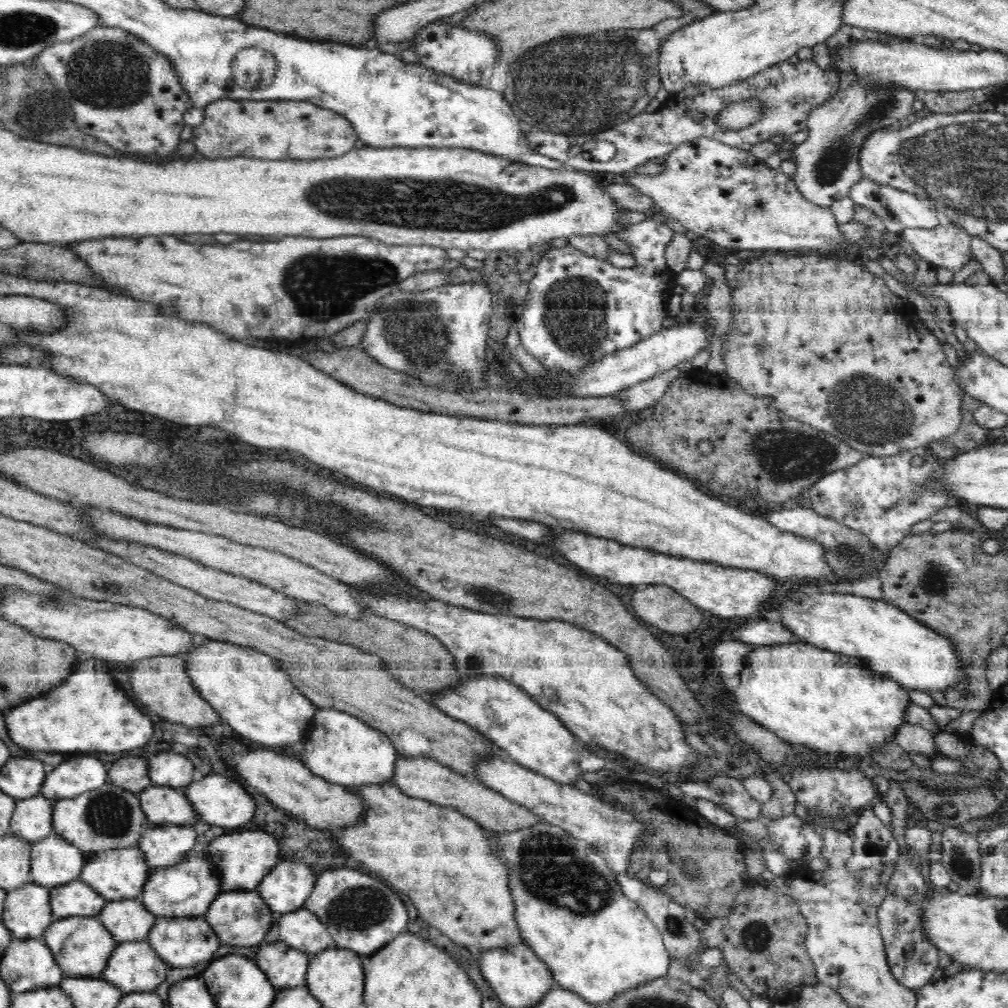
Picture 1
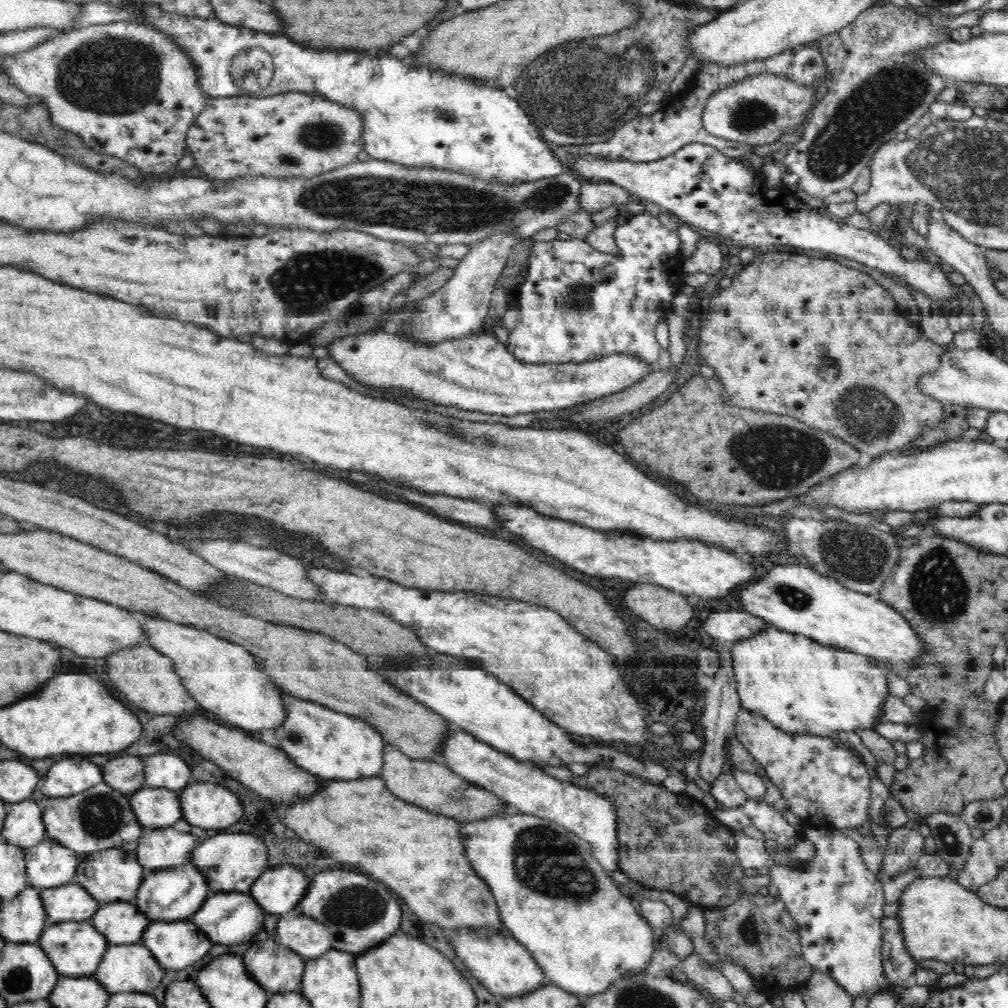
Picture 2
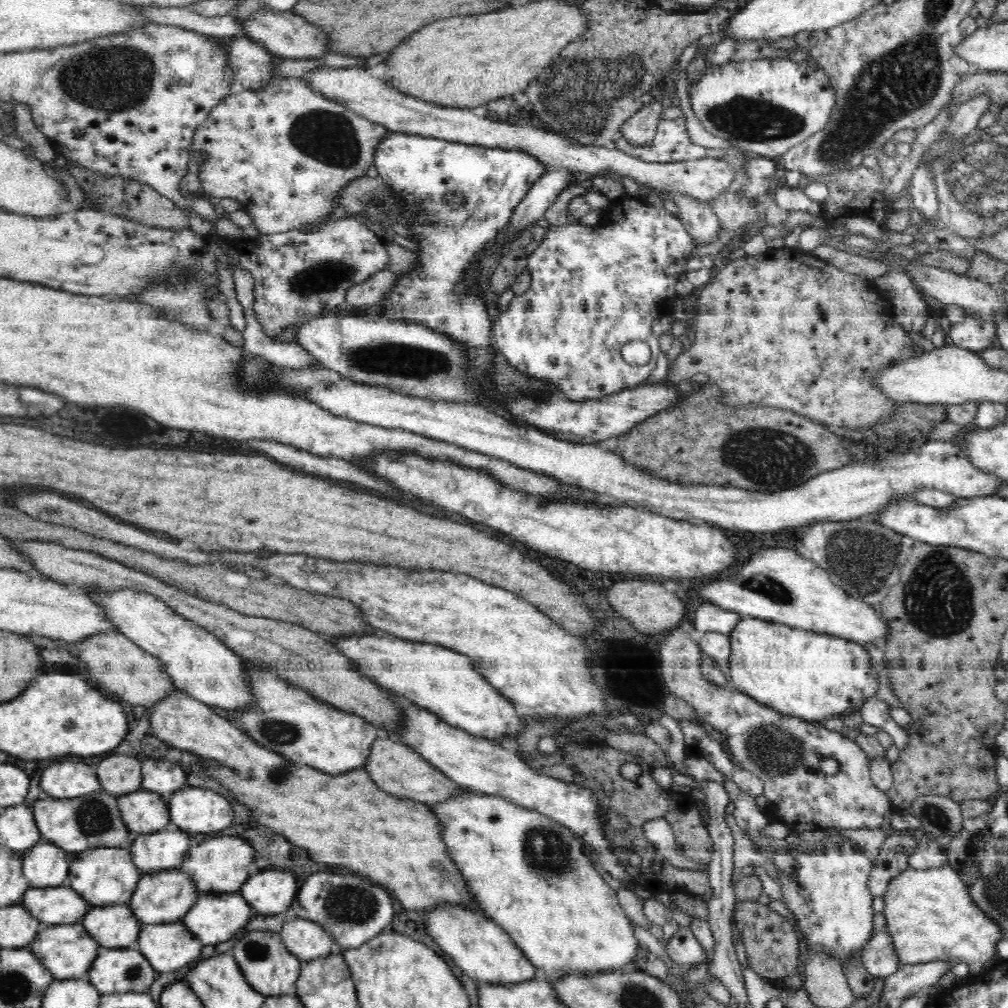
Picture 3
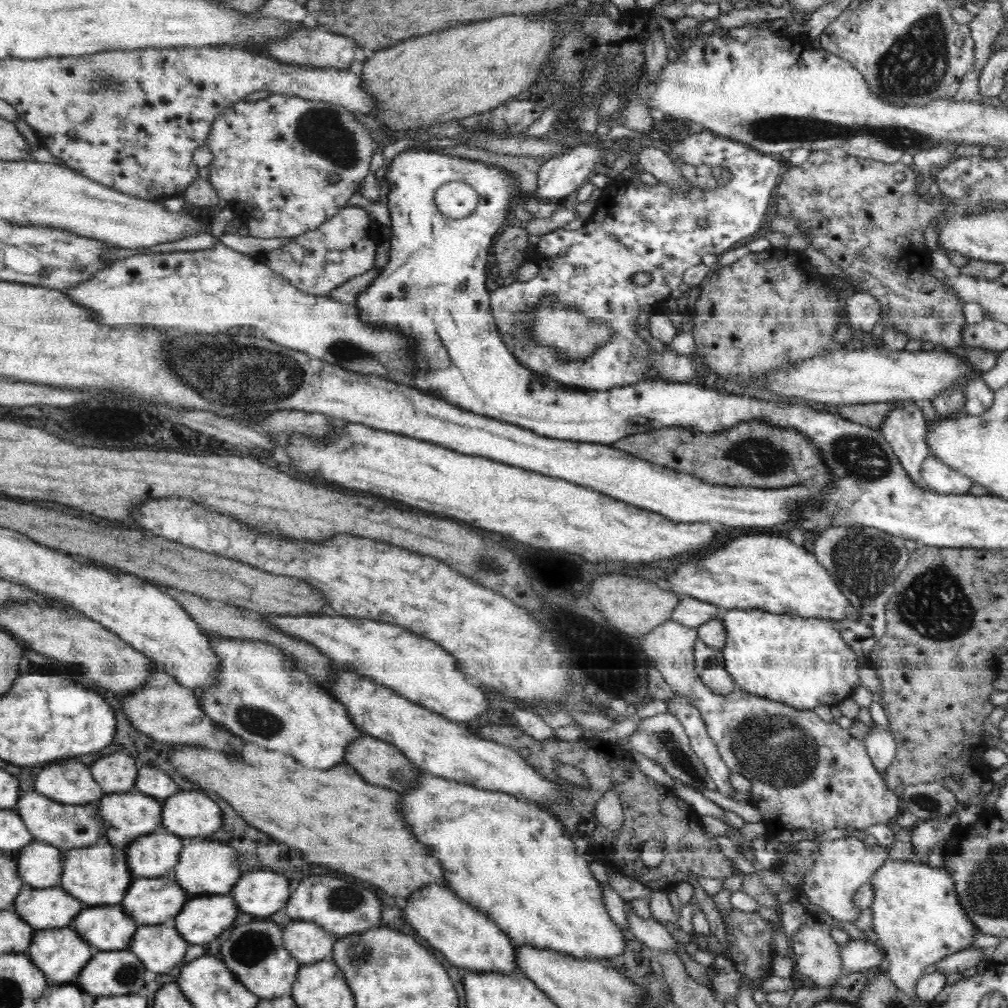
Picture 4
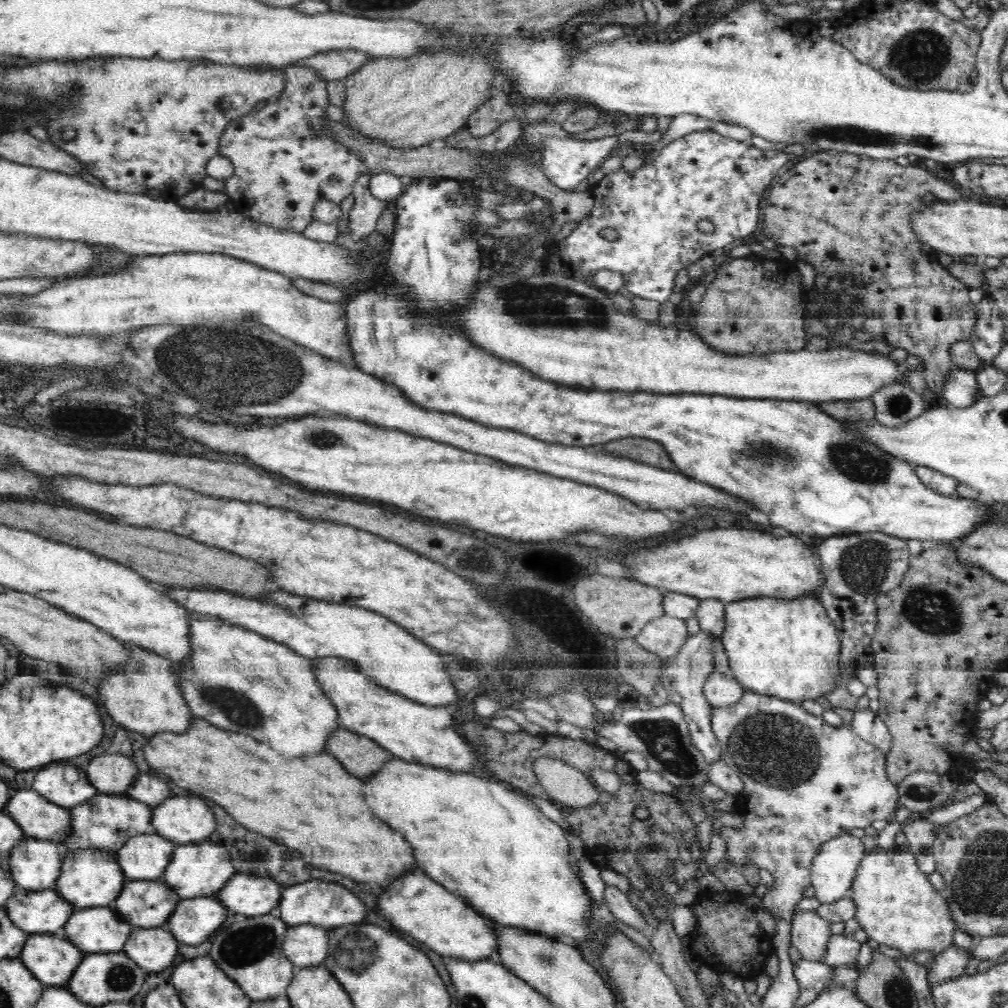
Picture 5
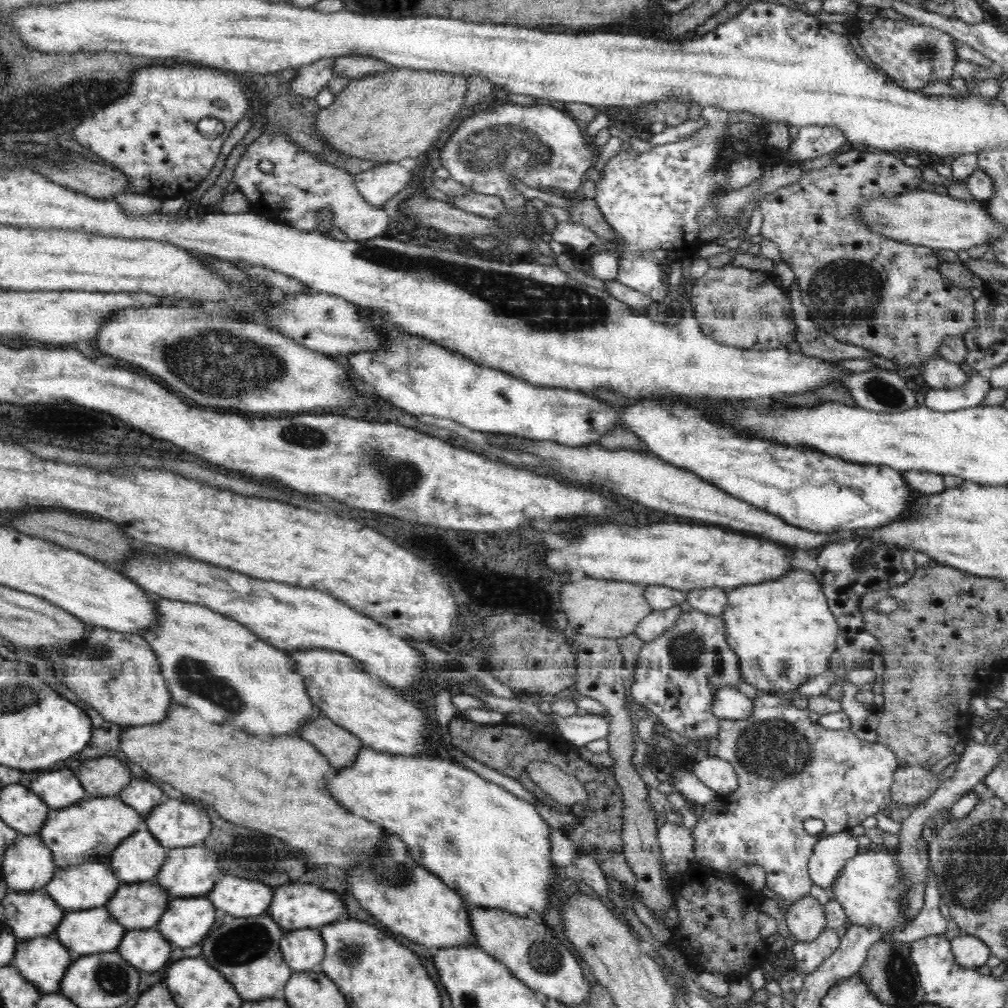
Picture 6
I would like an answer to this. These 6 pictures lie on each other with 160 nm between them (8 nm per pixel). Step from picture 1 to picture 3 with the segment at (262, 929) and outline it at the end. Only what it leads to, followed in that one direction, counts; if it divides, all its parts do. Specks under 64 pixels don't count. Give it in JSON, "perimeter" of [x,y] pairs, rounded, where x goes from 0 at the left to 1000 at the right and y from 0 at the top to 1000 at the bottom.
{"perimeter":[[[236,885],[200,889],[183,909],[183,919],[200,935],[216,937],[228,933],[250,911],[250,901]]]}

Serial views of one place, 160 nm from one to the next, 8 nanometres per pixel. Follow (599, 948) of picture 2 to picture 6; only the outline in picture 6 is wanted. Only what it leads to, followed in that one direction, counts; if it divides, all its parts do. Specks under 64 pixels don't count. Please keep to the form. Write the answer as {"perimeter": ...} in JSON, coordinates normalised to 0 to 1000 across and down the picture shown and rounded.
{"perimeter":[[[361,740],[349,756],[349,762],[337,764],[325,782],[347,806],[395,827],[408,844],[408,850],[453,884],[463,897],[495,901],[519,910],[542,907],[546,891],[552,885],[548,878],[552,875],[552,864],[546,851],[549,821],[528,797],[510,790],[504,783],[439,749],[401,750]]]}

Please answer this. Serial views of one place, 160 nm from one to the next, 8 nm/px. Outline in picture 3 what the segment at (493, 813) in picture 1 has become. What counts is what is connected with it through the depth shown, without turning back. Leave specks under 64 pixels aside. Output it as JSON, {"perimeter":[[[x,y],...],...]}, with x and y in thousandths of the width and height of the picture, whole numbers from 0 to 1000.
{"perimeter":[[[379,730],[369,738],[365,754],[361,756],[361,764],[365,766],[373,780],[381,786],[389,787],[395,791],[412,794],[424,801],[437,798],[454,786],[466,785],[448,776],[440,767],[433,764],[419,749],[413,748],[409,742],[395,736],[394,733]]]}

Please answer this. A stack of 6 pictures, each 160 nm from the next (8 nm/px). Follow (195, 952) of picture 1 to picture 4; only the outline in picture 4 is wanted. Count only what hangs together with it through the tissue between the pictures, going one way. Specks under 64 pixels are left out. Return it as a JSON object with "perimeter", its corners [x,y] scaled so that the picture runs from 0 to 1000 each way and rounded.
{"perimeter":[[[139,919],[129,940],[139,952],[143,952],[145,962],[167,964],[185,948],[187,935],[181,933],[175,921]]]}

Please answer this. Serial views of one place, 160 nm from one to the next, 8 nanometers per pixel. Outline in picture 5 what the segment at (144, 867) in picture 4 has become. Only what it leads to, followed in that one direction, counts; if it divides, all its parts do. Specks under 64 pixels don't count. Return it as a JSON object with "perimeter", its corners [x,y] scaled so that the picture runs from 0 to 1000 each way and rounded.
{"perimeter":[[[155,825],[139,827],[127,832],[116,843],[116,856],[126,873],[153,873],[162,869],[176,837]]]}

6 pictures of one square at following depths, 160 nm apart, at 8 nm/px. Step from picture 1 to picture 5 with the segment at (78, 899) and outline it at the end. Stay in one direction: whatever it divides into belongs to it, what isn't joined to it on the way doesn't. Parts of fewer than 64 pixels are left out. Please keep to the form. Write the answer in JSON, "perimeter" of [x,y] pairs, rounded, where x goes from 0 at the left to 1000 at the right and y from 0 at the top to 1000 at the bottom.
{"perimeter":[[[16,879],[4,901],[8,911],[22,924],[32,928],[56,925],[67,915],[69,905],[73,905],[69,896],[60,893],[60,889],[52,883],[24,883],[25,881]]]}

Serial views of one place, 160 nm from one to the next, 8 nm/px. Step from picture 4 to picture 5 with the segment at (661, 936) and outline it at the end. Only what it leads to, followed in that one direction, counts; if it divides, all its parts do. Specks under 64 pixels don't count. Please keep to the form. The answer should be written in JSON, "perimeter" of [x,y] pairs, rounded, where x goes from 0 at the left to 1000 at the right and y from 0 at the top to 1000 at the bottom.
{"perimeter":[[[602,878],[599,895],[615,915],[619,915],[621,919],[626,919],[645,929],[648,923],[647,920],[641,916],[641,911],[635,903],[623,894],[623,888],[620,885],[609,879]]]}

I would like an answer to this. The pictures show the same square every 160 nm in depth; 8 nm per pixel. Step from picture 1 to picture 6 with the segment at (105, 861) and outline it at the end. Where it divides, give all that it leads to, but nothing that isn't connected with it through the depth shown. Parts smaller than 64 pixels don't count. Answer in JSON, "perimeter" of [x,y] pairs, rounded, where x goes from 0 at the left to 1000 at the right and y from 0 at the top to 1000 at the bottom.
{"perimeter":[[[89,853],[79,859],[64,860],[65,863],[58,862],[52,869],[52,873],[49,873],[46,885],[62,901],[81,903],[81,901],[103,899],[121,877],[121,873],[115,871],[111,861],[107,861],[107,859],[108,857],[100,856],[97,853]]]}

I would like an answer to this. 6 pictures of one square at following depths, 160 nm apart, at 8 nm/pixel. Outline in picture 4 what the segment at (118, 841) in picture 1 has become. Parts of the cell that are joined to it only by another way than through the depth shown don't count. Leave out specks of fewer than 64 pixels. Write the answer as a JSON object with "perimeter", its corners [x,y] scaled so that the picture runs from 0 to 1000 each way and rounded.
{"perimeter":[[[33,784],[30,788],[28,786],[22,787],[17,794],[15,803],[19,806],[30,826],[32,826],[34,833],[50,836],[63,845],[74,840],[87,840],[98,835],[100,837],[105,835],[103,831],[104,818],[100,816],[100,813],[97,813],[95,796],[76,799],[63,798]]]}

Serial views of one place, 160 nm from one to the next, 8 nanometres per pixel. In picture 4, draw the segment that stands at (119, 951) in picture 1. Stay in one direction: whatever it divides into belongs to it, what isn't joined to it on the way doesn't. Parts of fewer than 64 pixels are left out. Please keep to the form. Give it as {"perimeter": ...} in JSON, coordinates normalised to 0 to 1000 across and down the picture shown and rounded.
{"perimeter":[[[127,942],[97,944],[83,958],[75,976],[95,990],[137,986],[145,976],[143,964],[143,956]]]}

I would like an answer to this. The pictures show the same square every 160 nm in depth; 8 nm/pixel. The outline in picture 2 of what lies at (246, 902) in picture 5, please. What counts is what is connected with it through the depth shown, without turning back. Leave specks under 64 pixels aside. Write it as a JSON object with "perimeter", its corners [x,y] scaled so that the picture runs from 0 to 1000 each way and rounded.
{"perimeter":[[[280,859],[262,865],[248,879],[250,891],[264,905],[285,907],[296,904],[296,897],[306,881],[306,873],[300,863],[292,859]]]}

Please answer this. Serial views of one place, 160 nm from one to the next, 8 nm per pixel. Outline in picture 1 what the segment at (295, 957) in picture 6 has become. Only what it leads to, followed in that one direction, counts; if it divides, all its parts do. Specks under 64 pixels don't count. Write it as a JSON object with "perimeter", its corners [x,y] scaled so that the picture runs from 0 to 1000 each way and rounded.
{"perimeter":[[[304,901],[281,906],[274,911],[278,911],[278,933],[287,939],[304,945],[307,954],[313,945],[332,938],[324,919]]]}

